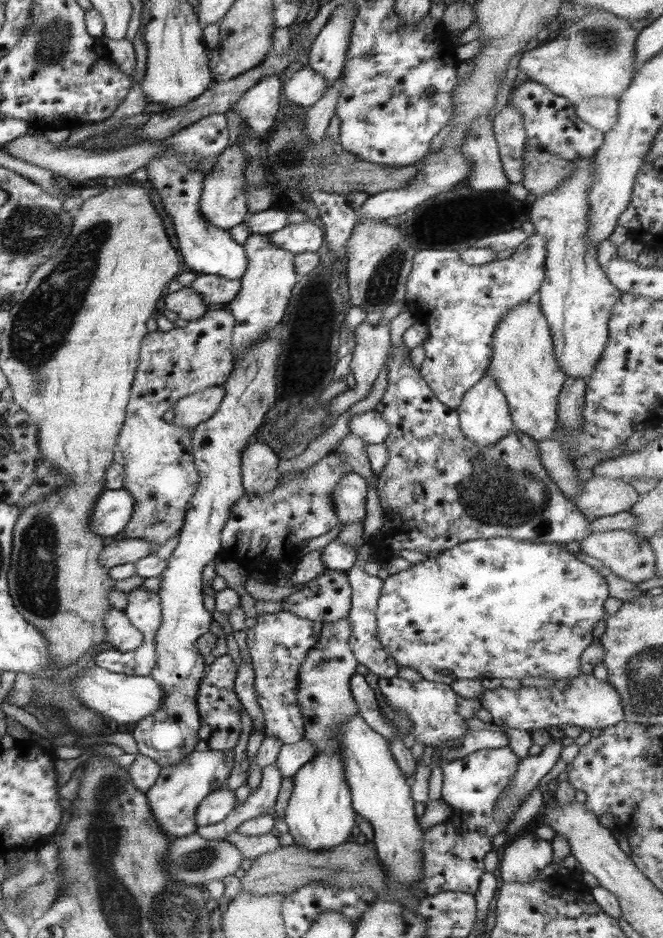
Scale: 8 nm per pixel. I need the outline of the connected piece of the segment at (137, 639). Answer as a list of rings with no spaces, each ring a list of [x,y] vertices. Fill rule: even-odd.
[[[110,608],[103,618],[105,638],[102,648],[110,646],[110,649],[118,651],[134,651],[143,644],[143,635],[136,629],[123,614],[123,611]]]

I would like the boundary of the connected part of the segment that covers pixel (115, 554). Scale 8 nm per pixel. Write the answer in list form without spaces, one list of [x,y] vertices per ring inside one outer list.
[[[126,538],[114,541],[102,547],[102,552],[98,553],[98,562],[102,566],[112,568],[119,564],[135,563],[155,552],[156,548],[152,542],[146,542],[144,538]]]

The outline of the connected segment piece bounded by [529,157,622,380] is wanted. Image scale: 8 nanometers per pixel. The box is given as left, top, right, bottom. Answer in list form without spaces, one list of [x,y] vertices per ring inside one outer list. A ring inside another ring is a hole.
[[[593,157],[573,162],[575,172],[558,190],[538,197],[531,204],[529,220],[536,233],[546,237],[546,278],[537,296],[554,338],[554,356],[558,366],[570,378],[587,380],[594,372],[608,342],[610,313],[621,291],[610,283],[596,258],[592,244],[586,246],[589,203],[587,190],[594,181]]]

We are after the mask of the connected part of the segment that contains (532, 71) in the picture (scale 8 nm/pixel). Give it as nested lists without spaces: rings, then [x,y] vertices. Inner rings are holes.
[[[595,9],[580,20],[569,22],[553,40],[545,40],[524,52],[518,62],[531,81],[554,91],[554,94],[578,103],[588,97],[616,97],[628,89],[636,72],[636,37],[639,31],[626,20],[608,11]]]

